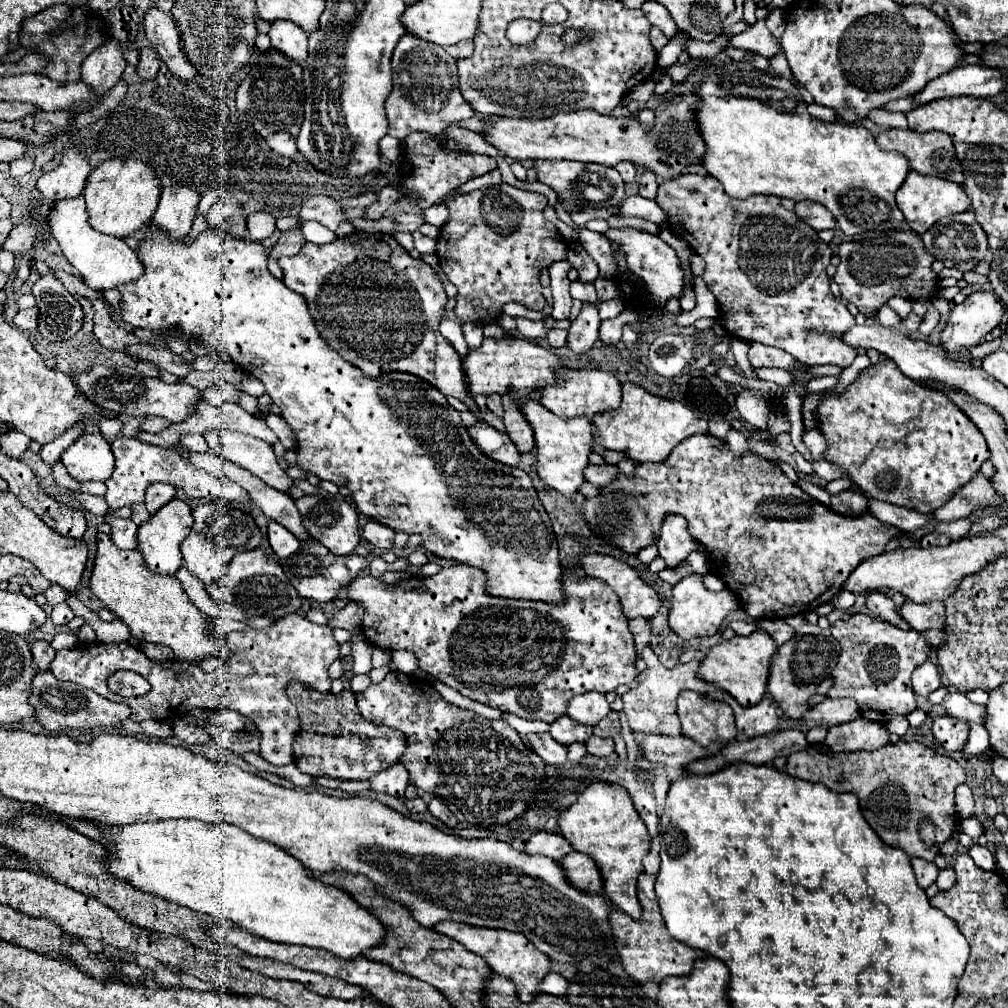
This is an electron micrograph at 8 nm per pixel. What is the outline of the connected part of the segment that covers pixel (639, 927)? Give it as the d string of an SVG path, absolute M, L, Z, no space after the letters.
M641 874L637 882L637 892L639 892L639 902L643 906L643 916L641 920L633 920L627 914L621 914L619 910L611 912L609 922L613 926L613 936L617 944L617 952L621 956L625 972L635 978L637 982L657 982L661 984L663 978L667 976L687 976L693 972L693 964L699 958L705 958L705 952L695 950L679 940L673 940L665 928L665 920L661 916L659 904L657 904L657 894L655 894L655 876Z

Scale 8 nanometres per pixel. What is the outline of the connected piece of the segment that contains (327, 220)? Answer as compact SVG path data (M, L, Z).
M313 196L309 198L303 206L301 206L301 212L299 212L299 218L305 222L305 220L317 220L321 222L323 226L327 226L329 230L335 230L339 222L345 220L345 216L341 214L341 206L335 204L331 198L327 196Z

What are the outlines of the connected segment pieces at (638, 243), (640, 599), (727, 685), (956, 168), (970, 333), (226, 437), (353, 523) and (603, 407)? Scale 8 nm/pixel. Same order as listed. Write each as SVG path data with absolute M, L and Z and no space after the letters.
M611 228L609 232L605 232L605 236L621 244L625 256L629 258L629 272L633 272L645 282L647 292L655 304L665 306L665 302L671 296L677 296L677 298L681 296L685 282L683 282L683 270L681 270L679 258L675 250L669 244L665 244L657 234L649 234L641 228Z
M587 554L581 566L589 576L605 580L619 596L627 618L653 618L661 608L661 598L635 568L609 554Z
M755 630L749 636L733 636L731 640L717 644L709 650L701 664L699 676L703 676L709 682L715 682L719 688L727 690L733 698L737 698L745 706L757 704L765 692L767 692L767 680L769 680L769 664L771 656L777 654L777 644L773 644L773 638L767 632Z
M891 128L891 130L885 130L881 134L877 134L877 144L883 148L883 150L895 150L895 152L901 152L911 168L923 176L935 176L935 178L943 178L943 180L951 180L955 184L963 184L963 172L961 172L961 166L957 162L957 156L955 156L955 148L953 148L953 142L949 138L949 134L945 132L937 132L937 130L931 130L931 132L925 132L925 134L919 134L919 132L913 132L913 130L901 130L901 128Z
M977 290L951 310L947 328L941 332L941 346L947 352L977 346L985 334L1001 324L1007 314L1005 302L989 290Z
M213 430L203 436L213 454L239 464L241 468L259 476L267 486L289 494L295 486L295 480L287 476L287 472L279 466L273 446L239 432L229 430Z
M303 496L297 500L297 508L303 516L303 524L307 532L313 536L313 540L321 542L325 548L329 548L333 554L349 556L353 554L355 546L361 542L359 534L359 522L357 522L357 510L351 502L347 502L343 496Z
M561 368L557 371L557 384L545 388L551 394L541 394L541 404L555 412L557 416L571 418L571 416L595 416L599 412L609 412L619 406L621 402L621 384L611 372L603 370L572 370Z

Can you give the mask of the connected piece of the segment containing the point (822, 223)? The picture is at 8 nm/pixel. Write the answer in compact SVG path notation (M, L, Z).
M809 200L797 202L795 204L795 214L799 216L799 220L805 220L817 232L825 230L825 228L837 228L837 222L835 222L833 214L817 202L809 202Z

